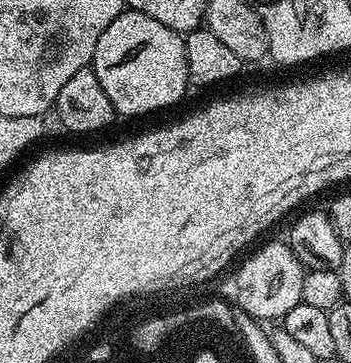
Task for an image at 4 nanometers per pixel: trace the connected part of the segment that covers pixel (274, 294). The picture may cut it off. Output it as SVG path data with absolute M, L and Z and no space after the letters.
M287 241L268 242L261 250L256 250L244 263L237 265L227 279L229 296L236 310L244 310L250 316L265 320L276 318L282 320L290 308L300 302L302 296L302 280L306 267L294 256L292 247Z

